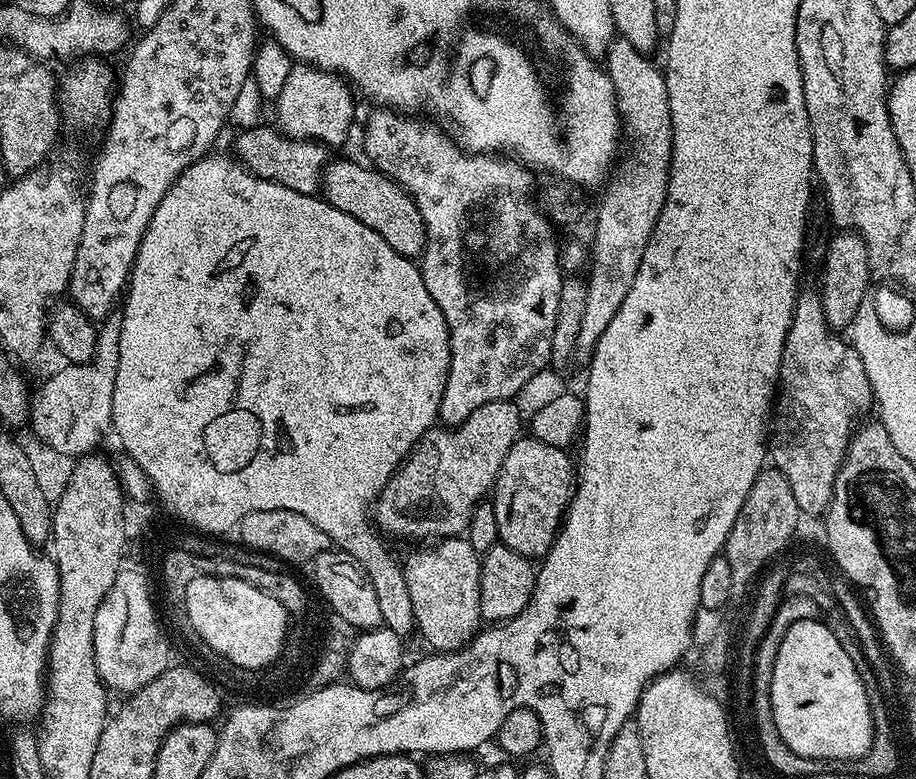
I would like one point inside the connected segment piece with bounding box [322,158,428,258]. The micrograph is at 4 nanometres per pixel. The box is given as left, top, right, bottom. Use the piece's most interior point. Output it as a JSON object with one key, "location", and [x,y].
{"location":[357,189]}

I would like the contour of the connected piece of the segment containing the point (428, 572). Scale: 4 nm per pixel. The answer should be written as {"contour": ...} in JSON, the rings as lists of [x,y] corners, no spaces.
{"contour":[[[449,538],[433,543],[431,546],[420,546],[417,552],[412,552],[408,557],[403,557],[402,564],[404,569],[404,577],[406,578],[406,590],[410,590],[410,602],[414,605],[414,618],[416,619],[416,632],[424,635],[424,640],[429,644],[433,653],[438,652],[457,652],[460,648],[467,648],[468,643],[481,631],[482,621],[480,619],[480,561],[481,553],[474,550],[474,546],[470,546],[467,538]]]}

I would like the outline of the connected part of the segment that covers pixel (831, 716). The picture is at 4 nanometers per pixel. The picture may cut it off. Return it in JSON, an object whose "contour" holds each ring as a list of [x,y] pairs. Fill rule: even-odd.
{"contour":[[[820,618],[794,622],[782,638],[776,651],[772,677],[766,689],[766,699],[772,707],[774,726],[794,754],[820,760],[860,760],[872,745],[872,715],[866,698],[864,683],[858,678],[858,670],[850,658],[844,640],[839,640],[823,624]]]}

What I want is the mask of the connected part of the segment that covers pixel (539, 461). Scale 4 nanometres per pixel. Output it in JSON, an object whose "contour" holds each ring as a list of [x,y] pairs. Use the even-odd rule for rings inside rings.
{"contour":[[[521,438],[516,441],[514,446],[510,446],[510,454],[506,454],[506,462],[502,462],[502,470],[496,479],[494,495],[490,502],[494,506],[494,514],[498,518],[498,534],[500,535],[499,543],[506,545],[510,550],[529,558],[543,558],[552,548],[552,543],[556,541],[556,534],[560,530],[560,525],[568,511],[568,505],[574,495],[574,464],[568,461],[569,453],[562,448],[546,446],[546,442],[538,442],[531,438]]]}

